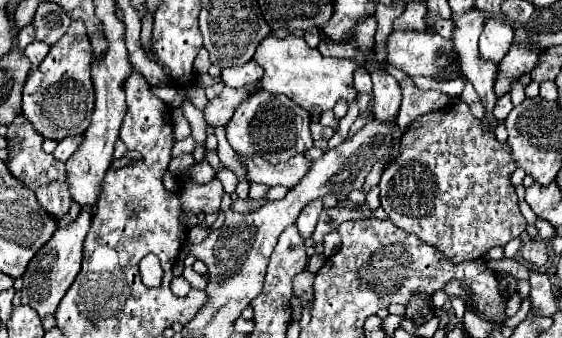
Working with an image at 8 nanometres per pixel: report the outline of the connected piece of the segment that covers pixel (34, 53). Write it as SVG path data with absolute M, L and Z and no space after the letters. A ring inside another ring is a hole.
M32 42L30 46L26 46L24 54L26 54L26 58L28 58L34 66L38 66L38 64L46 58L48 50L50 50L48 44L44 44L44 42Z

